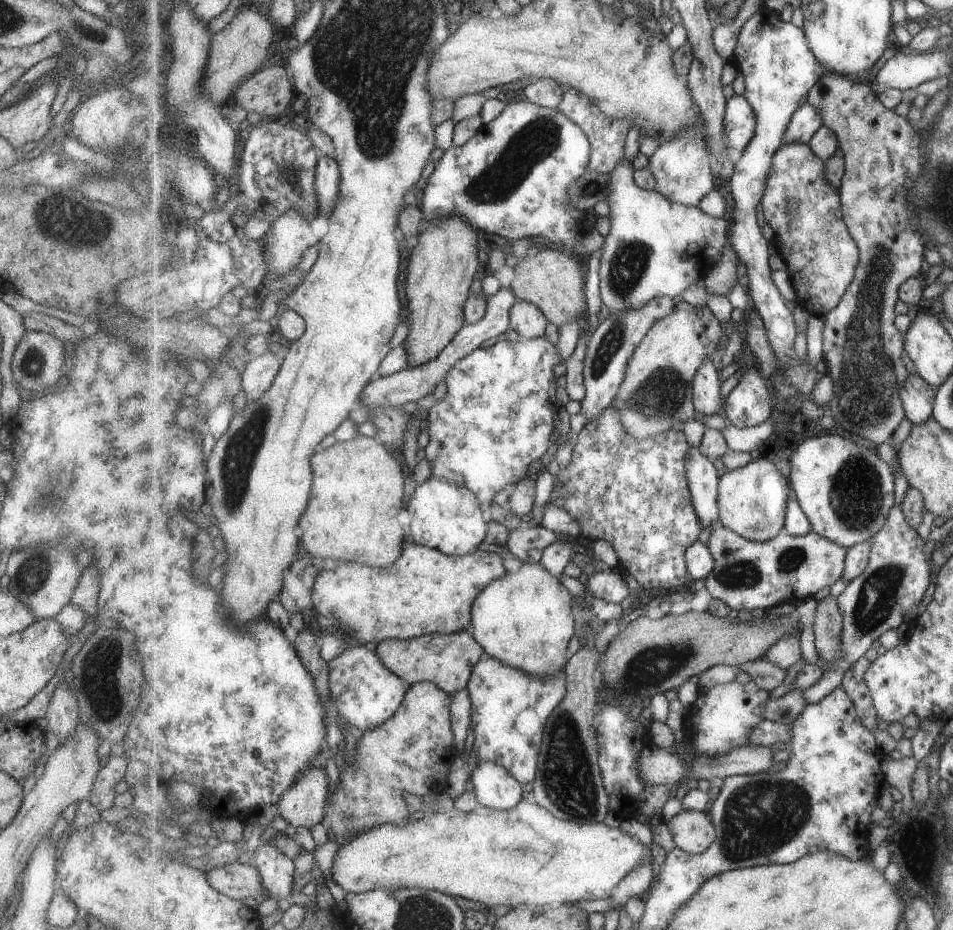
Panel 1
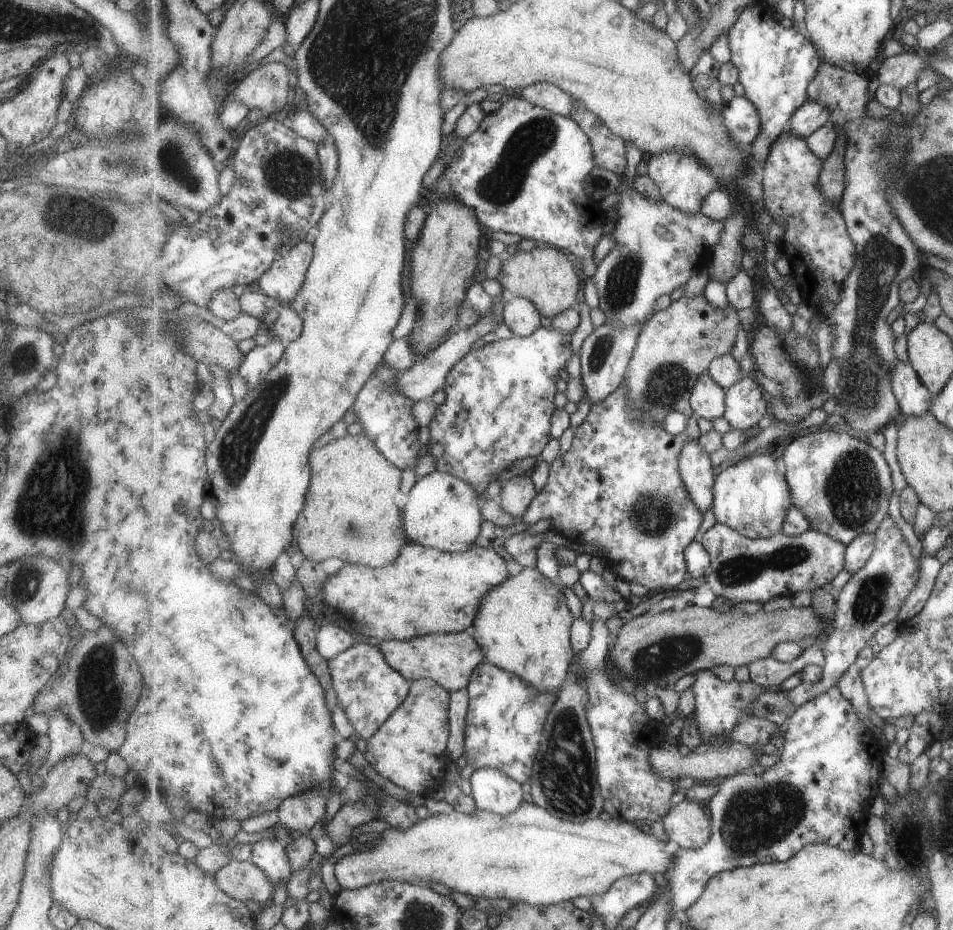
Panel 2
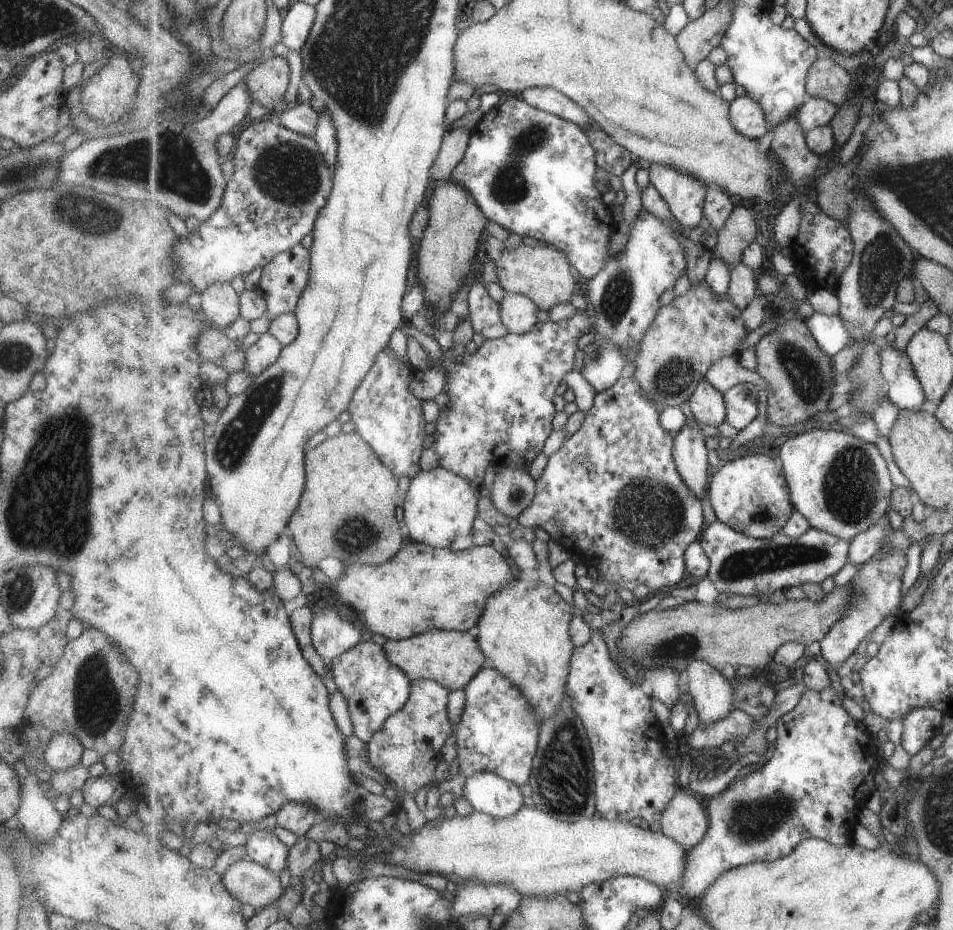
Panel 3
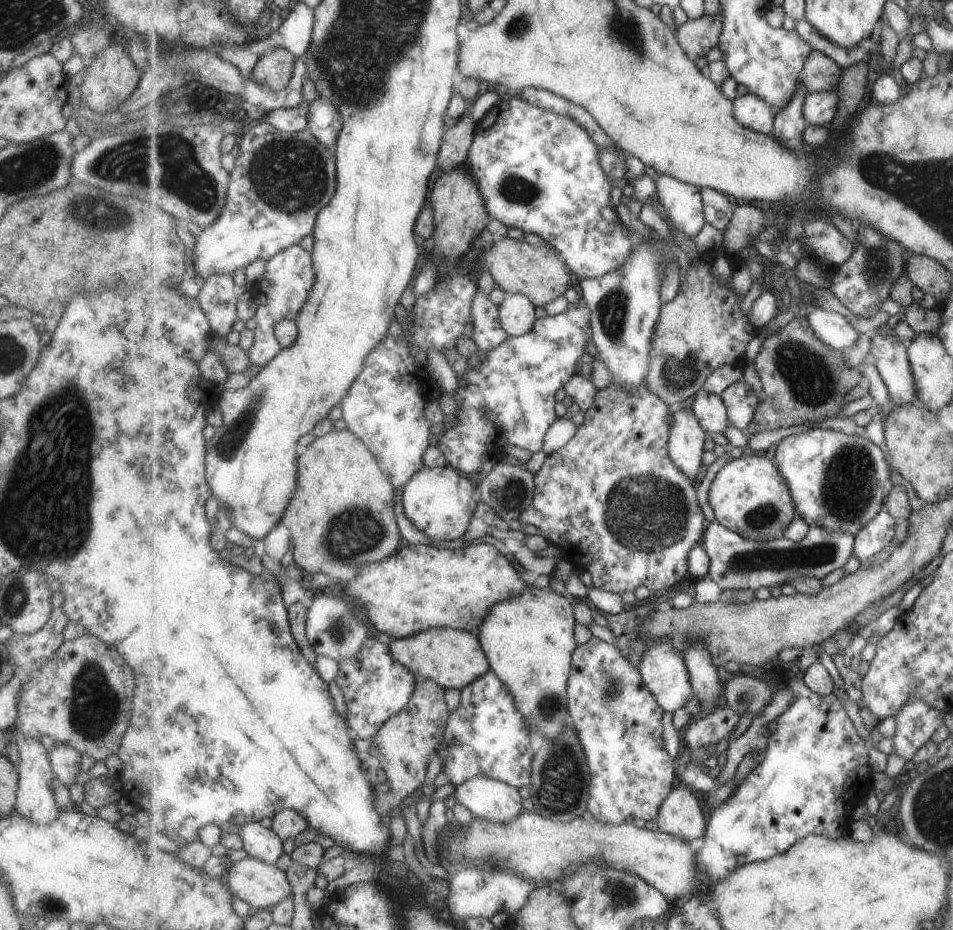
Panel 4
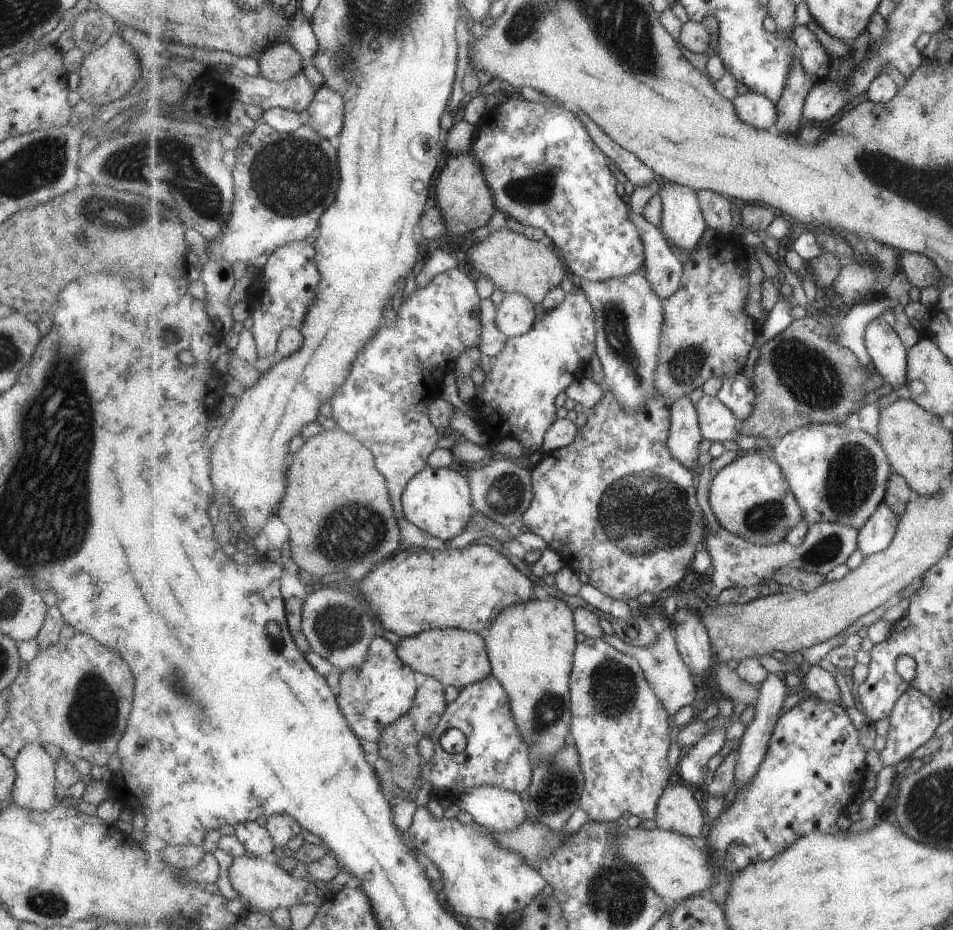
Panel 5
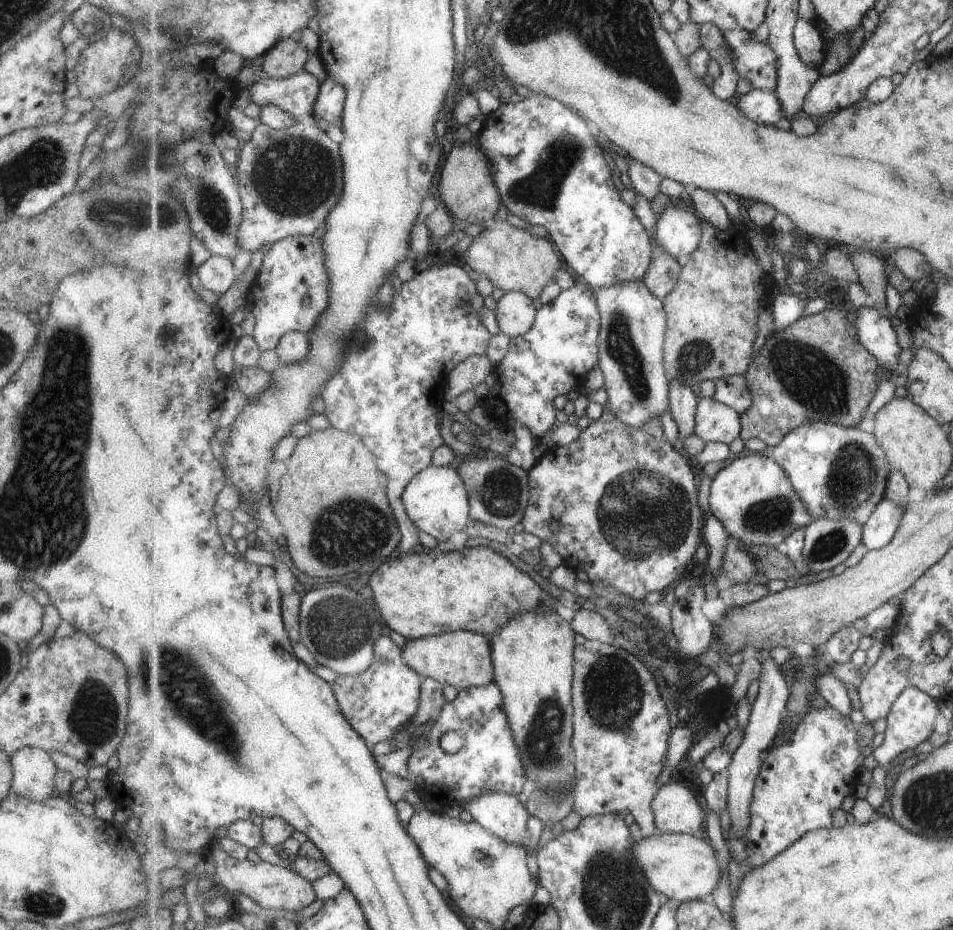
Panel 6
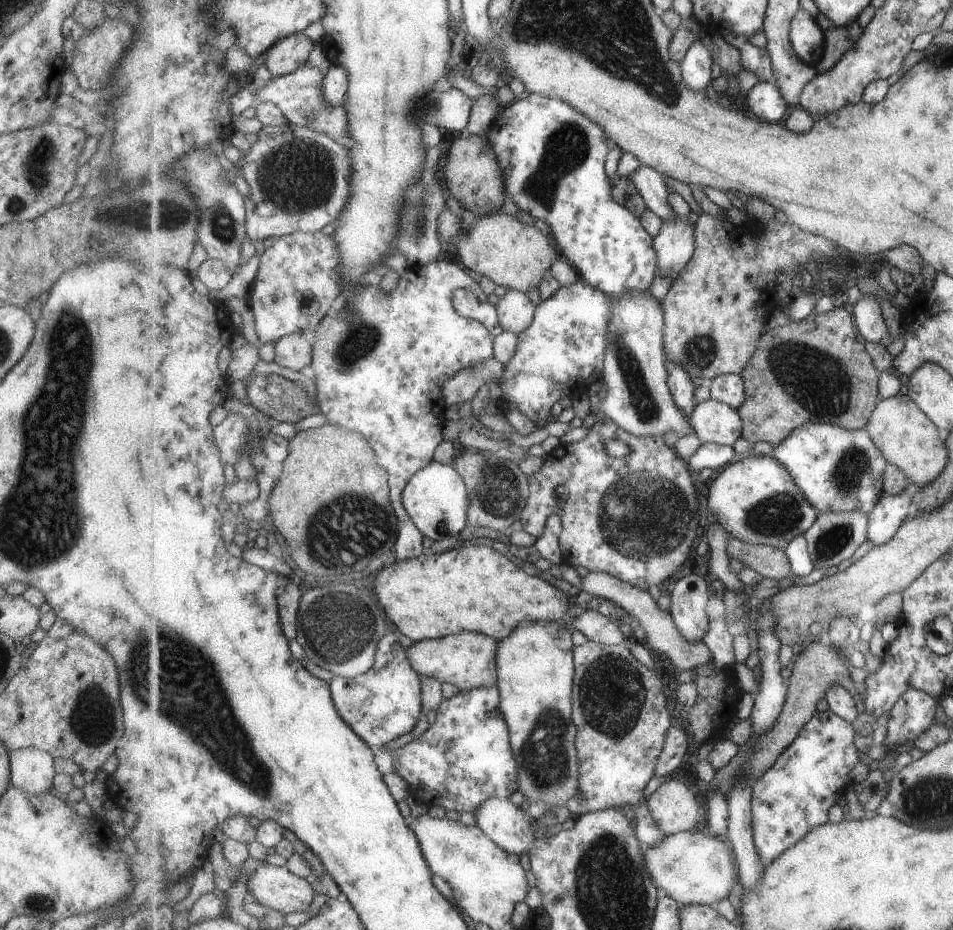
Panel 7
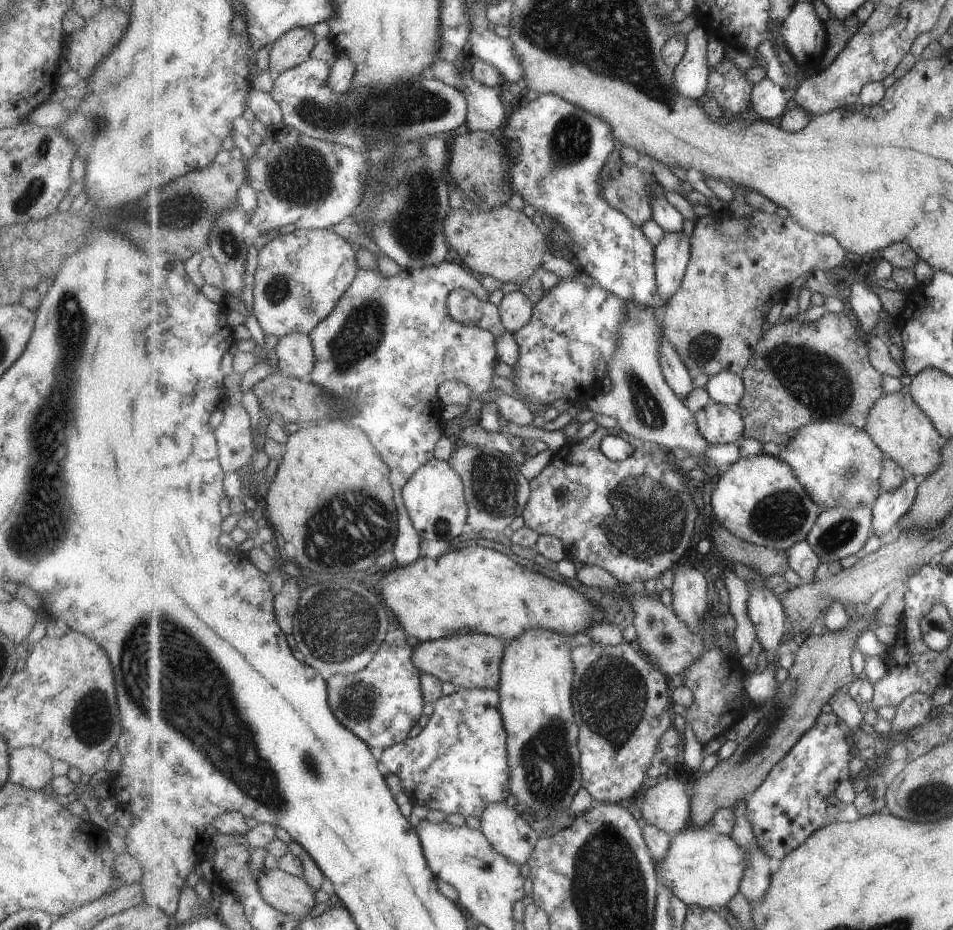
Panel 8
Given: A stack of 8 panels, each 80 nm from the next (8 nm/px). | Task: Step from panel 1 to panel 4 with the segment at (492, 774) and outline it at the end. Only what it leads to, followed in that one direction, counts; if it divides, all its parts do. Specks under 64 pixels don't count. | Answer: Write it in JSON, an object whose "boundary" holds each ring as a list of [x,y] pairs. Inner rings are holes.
{"boundary":[[[476,776],[460,784],[454,796],[473,816],[494,823],[513,821],[525,810],[517,787],[488,776]]]}

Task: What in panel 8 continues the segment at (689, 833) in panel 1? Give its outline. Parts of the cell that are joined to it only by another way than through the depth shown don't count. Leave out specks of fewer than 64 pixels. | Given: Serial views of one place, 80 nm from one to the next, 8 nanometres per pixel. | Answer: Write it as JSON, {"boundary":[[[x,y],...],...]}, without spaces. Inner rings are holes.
{"boundary":[[[671,775],[648,785],[641,808],[642,820],[673,836],[677,835],[677,830],[683,831],[692,819],[691,796],[685,784],[673,780]]]}

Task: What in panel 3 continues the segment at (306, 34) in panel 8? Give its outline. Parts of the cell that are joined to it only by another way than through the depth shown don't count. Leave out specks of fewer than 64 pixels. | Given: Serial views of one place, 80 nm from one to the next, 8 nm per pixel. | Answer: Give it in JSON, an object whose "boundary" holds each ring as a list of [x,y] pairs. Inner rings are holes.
{"boundary":[[[273,56],[256,65],[247,76],[251,97],[271,112],[290,86],[291,64],[287,56]]]}

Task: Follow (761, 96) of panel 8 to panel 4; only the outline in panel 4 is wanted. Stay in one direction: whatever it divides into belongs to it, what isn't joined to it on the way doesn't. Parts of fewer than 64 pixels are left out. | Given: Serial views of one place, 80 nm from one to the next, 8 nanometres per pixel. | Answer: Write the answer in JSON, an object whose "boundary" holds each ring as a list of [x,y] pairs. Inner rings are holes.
{"boundary":[[[748,92],[734,100],[734,115],[743,126],[749,127],[758,133],[771,135],[774,132],[774,122],[777,112],[772,106]]]}

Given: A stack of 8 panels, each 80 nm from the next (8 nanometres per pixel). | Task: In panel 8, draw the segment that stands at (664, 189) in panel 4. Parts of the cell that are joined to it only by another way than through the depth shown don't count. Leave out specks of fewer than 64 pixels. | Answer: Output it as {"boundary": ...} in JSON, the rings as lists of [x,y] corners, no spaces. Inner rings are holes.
{"boundary":[[[683,231],[665,233],[656,244],[657,290],[665,304],[681,288],[691,260],[691,238]]]}

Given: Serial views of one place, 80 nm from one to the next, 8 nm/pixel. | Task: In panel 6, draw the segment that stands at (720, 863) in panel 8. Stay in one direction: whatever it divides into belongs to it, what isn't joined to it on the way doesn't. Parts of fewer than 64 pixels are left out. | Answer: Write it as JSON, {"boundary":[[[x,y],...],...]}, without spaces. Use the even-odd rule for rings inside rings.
{"boundary":[[[657,833],[635,840],[630,850],[639,866],[646,872],[655,890],[667,899],[677,902],[709,899],[721,880],[721,868],[715,848],[701,835],[687,833]]]}

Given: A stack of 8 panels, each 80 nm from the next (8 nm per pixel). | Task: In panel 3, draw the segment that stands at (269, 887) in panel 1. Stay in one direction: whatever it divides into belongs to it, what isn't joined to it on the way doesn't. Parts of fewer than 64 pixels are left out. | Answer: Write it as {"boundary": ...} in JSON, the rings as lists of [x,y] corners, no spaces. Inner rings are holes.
{"boundary":[[[268,829],[249,834],[245,859],[269,866],[275,872],[283,872],[288,867],[290,848],[276,835]]]}

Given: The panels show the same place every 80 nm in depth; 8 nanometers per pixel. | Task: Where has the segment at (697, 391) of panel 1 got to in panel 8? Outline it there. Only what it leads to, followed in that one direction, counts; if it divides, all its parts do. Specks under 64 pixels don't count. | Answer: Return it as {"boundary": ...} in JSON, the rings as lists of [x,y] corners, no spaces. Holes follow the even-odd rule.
{"boundary":[[[711,400],[694,414],[701,434],[711,445],[737,443],[746,431],[738,405],[726,405]]]}

